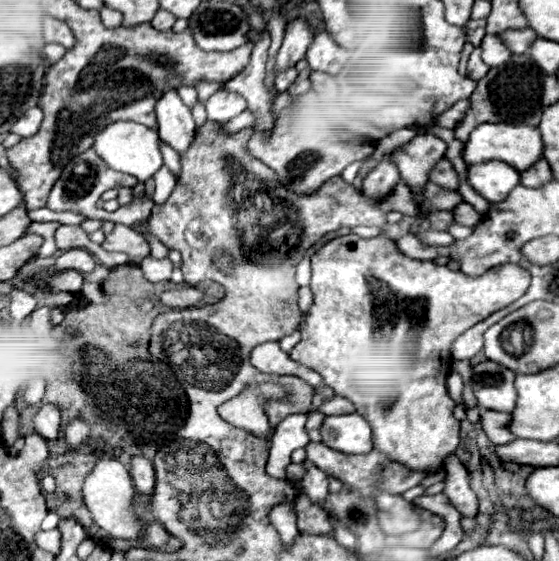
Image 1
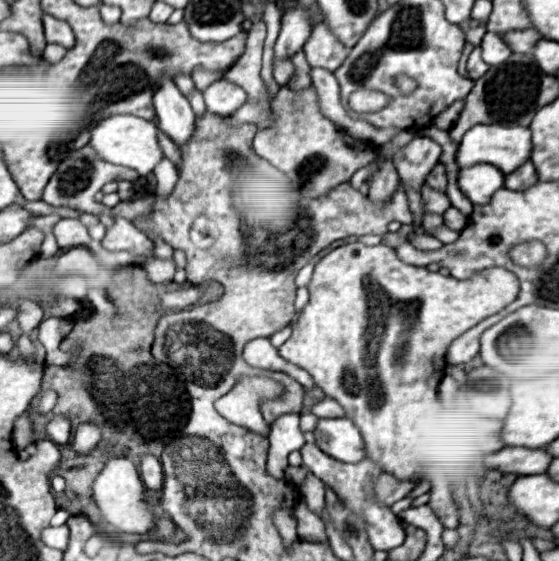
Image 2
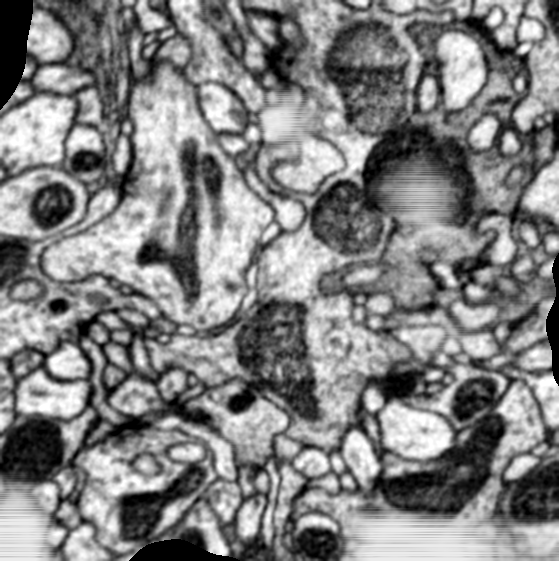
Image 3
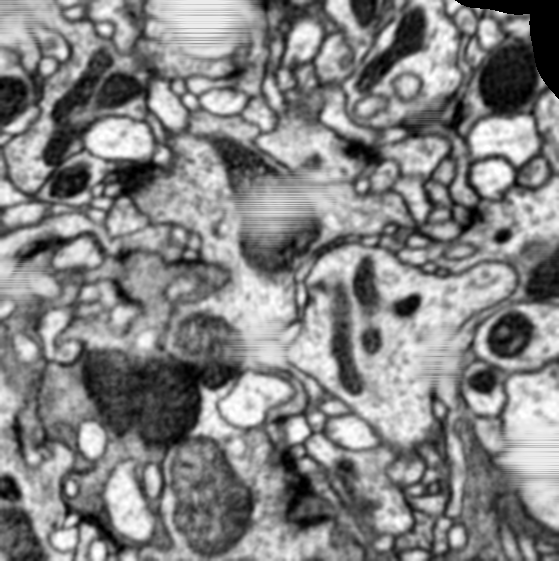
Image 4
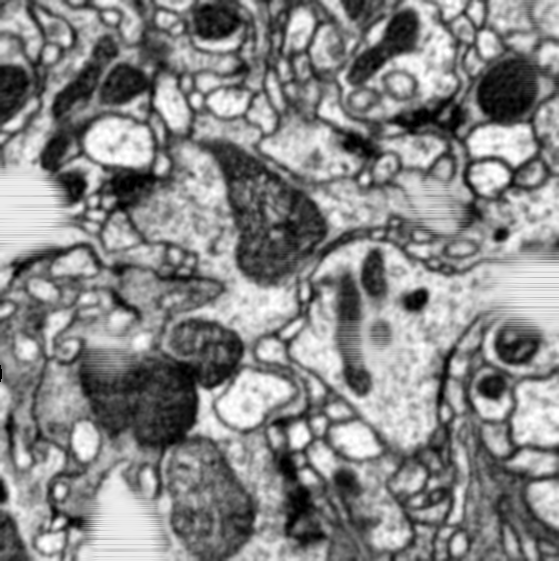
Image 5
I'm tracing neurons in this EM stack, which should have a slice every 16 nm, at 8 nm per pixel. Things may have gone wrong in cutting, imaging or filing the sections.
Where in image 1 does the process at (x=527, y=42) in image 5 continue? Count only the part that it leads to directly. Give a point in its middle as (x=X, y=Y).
(x=519, y=41)

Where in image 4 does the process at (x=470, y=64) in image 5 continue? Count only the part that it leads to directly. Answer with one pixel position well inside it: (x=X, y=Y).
(x=475, y=55)

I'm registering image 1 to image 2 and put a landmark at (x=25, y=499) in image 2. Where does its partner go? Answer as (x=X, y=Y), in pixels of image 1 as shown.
(x=16, y=501)

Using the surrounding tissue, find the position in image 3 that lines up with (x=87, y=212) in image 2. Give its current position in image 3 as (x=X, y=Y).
(x=460, y=364)

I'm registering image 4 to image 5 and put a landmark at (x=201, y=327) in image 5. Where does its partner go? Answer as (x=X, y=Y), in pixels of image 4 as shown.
(x=207, y=323)

